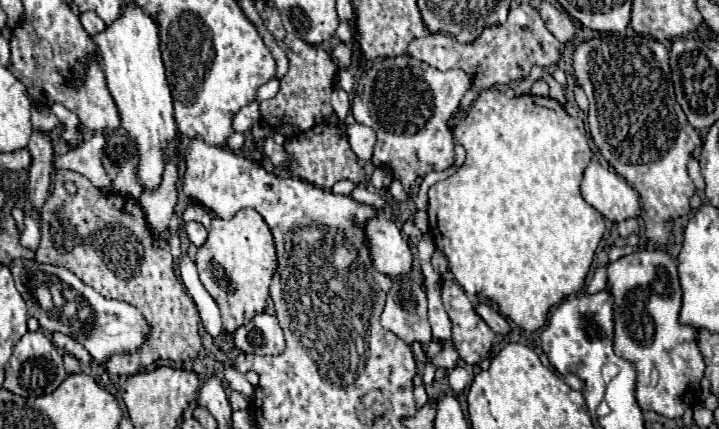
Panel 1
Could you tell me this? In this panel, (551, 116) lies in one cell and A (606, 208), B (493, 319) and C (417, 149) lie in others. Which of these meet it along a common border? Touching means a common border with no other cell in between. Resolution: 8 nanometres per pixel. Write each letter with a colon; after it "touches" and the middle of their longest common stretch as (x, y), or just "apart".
A: touches (583, 195)
B: touches (495, 307)
C: touches (453, 137)

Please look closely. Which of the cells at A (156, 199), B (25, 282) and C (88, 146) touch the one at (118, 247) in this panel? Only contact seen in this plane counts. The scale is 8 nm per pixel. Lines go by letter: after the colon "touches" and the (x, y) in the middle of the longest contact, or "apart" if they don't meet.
A: touches (144, 212)
B: touches (105, 298)
C: touches (80, 174)

